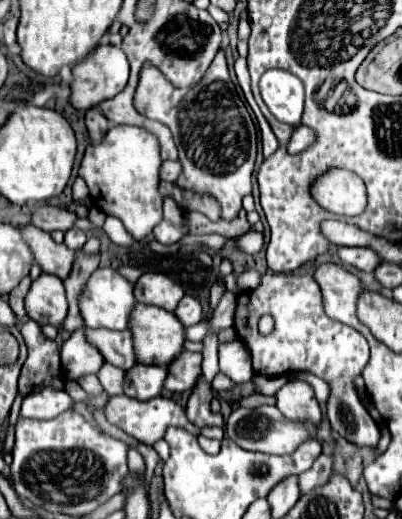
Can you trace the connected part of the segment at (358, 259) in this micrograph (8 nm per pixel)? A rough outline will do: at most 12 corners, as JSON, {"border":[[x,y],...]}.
{"border":[[338,247],[344,263],[374,271],[380,257],[364,247]]}

